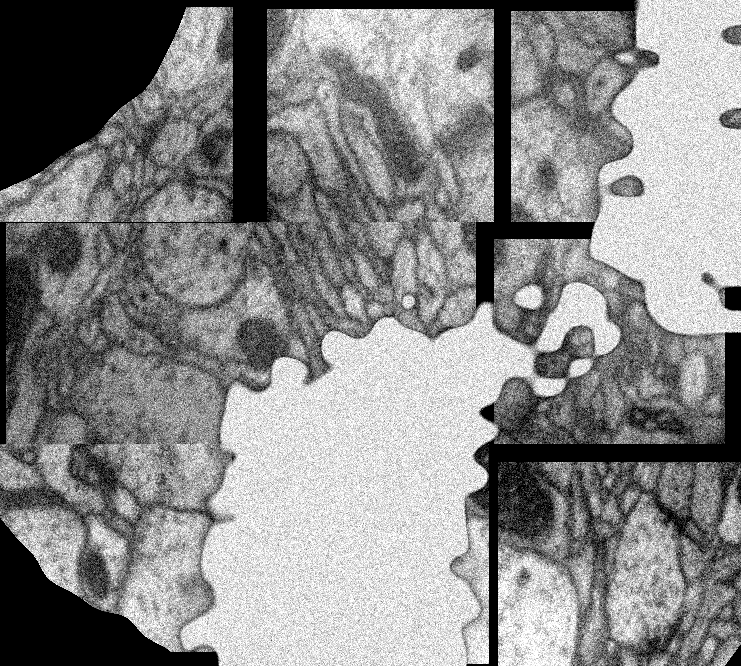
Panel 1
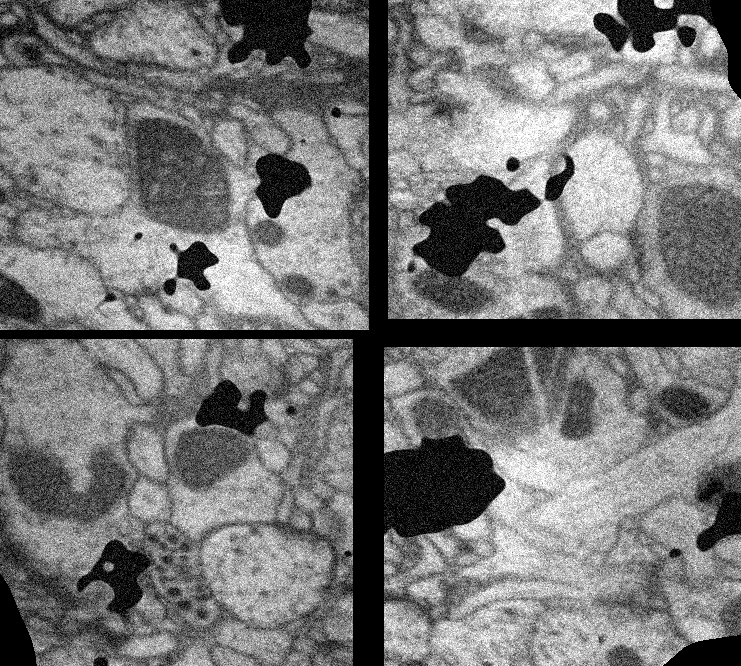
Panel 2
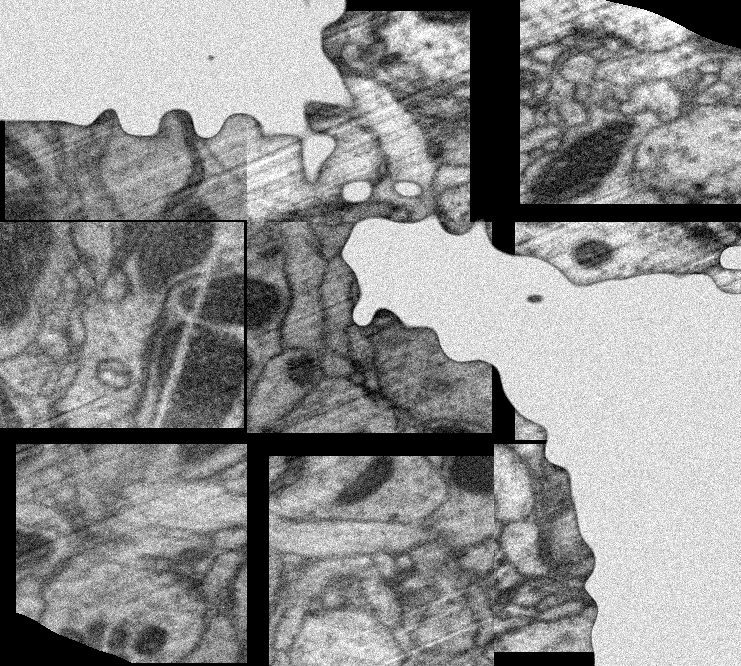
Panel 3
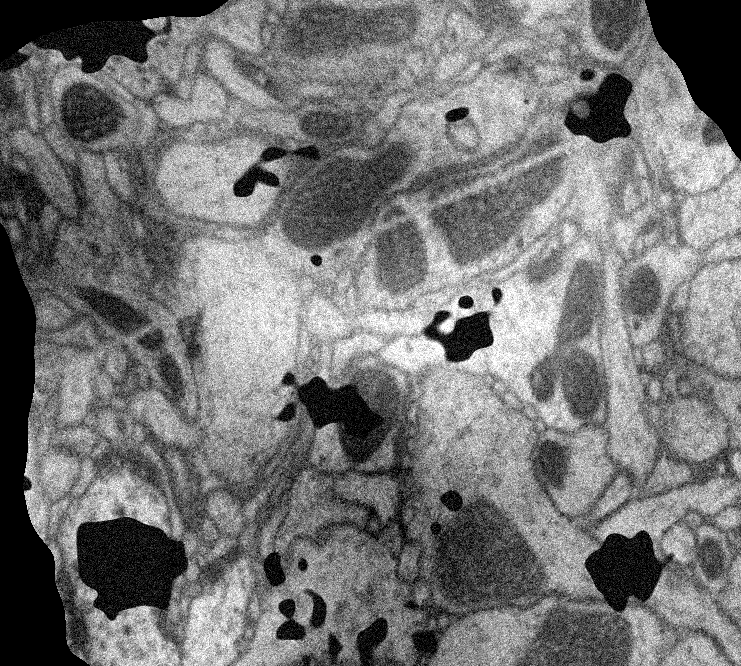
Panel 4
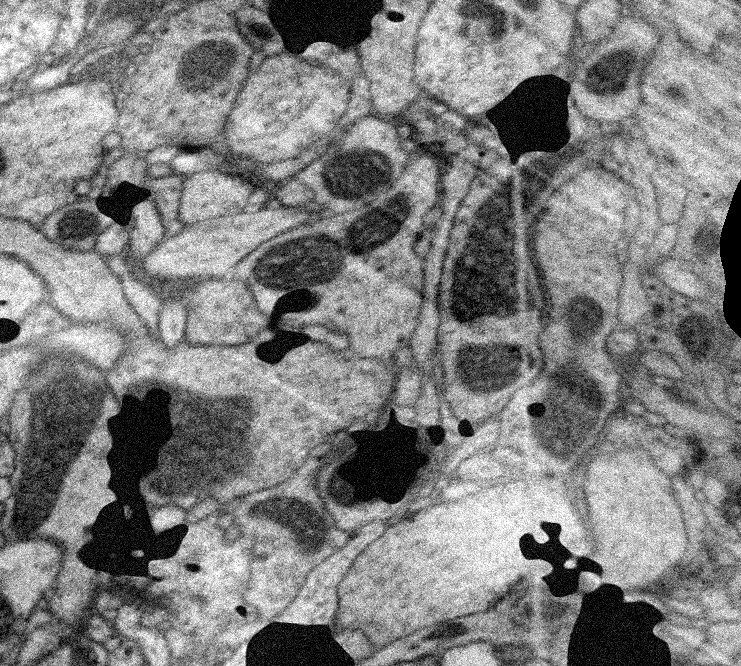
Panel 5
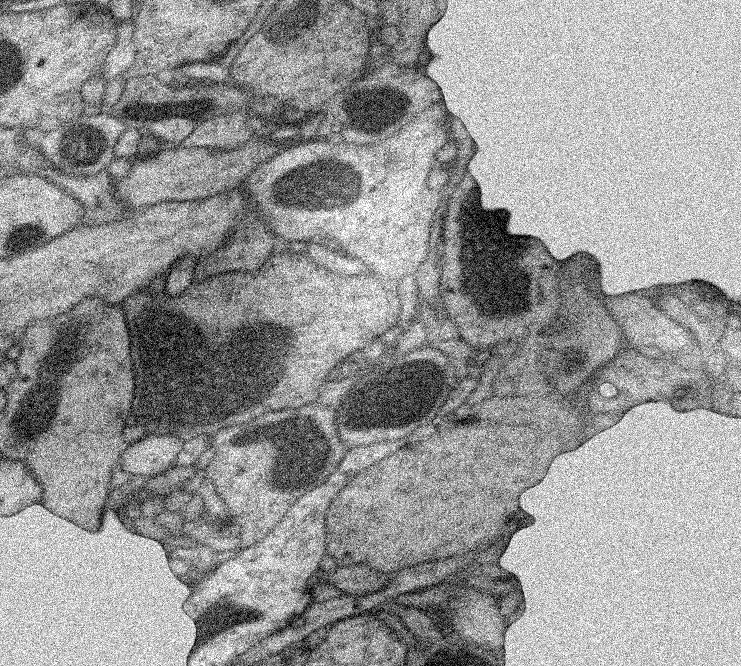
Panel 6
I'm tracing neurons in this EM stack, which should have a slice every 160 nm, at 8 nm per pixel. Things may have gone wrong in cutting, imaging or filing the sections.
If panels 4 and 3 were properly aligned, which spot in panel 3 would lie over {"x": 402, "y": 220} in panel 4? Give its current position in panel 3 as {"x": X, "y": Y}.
{"x": 198, "y": 307}

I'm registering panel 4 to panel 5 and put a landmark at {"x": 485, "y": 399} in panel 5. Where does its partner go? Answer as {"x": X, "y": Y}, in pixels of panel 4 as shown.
{"x": 377, "y": 275}

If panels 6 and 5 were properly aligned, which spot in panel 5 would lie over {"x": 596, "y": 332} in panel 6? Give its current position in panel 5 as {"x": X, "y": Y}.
{"x": 589, "y": 394}

